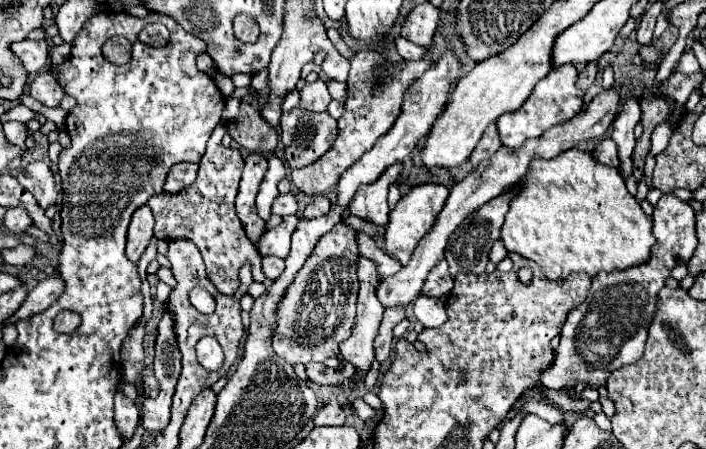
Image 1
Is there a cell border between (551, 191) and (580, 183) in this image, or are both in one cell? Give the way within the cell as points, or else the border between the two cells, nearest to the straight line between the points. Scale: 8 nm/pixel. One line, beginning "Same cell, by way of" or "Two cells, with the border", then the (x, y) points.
Same cell, by way of (581, 195)

